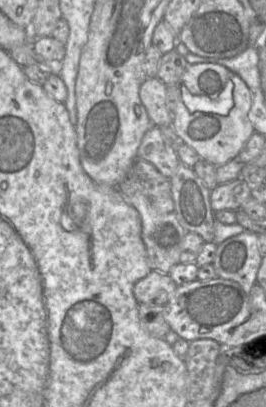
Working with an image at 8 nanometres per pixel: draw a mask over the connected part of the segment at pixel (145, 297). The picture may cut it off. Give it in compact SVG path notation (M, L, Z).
M152 270L135 283L133 293L139 304L165 306L175 292L177 285L169 274Z

